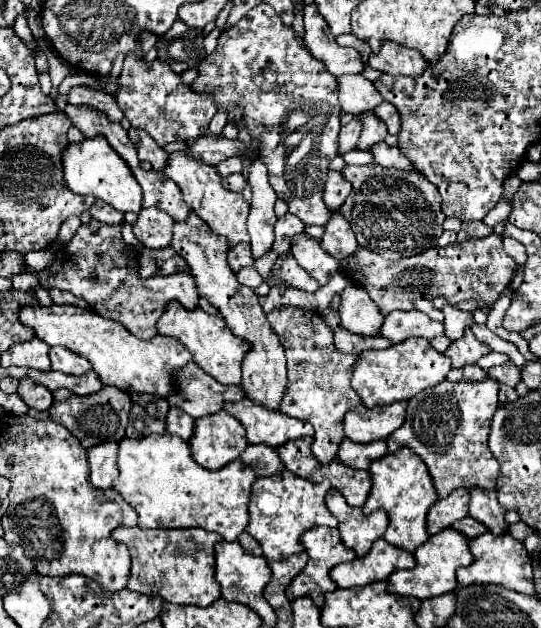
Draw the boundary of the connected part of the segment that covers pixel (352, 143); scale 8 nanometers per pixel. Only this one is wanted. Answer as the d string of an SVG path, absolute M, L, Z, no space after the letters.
M353 117L347 125L341 127L341 133L339 133L339 153L345 153L345 151L351 151L357 147L357 139L361 135L361 121L357 117Z

